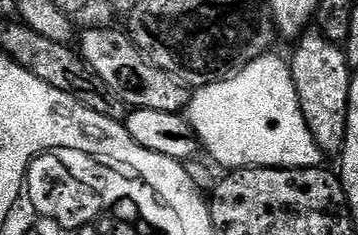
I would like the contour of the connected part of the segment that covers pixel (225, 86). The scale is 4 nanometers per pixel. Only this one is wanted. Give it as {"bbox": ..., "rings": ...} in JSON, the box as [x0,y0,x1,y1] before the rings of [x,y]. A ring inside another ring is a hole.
{"bbox":[185,53,324,169],"rings":[[[276,53],[258,55],[253,61],[238,68],[226,77],[213,83],[205,83],[194,88],[191,102],[185,112],[187,120],[199,138],[200,148],[208,151],[223,169],[242,169],[244,167],[318,167],[324,162],[323,150],[313,141],[309,125],[301,113],[297,101],[297,89],[293,85],[288,60]]]}

